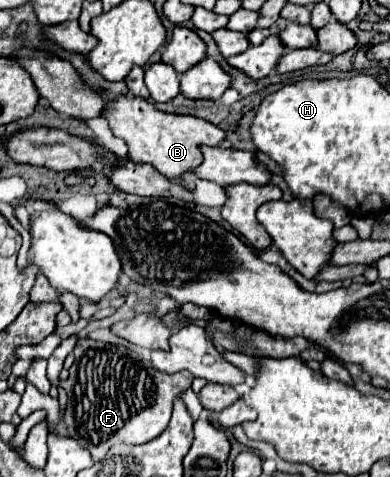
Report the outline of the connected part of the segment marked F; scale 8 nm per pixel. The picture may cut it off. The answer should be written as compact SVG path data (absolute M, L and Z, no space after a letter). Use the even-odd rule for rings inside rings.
M79 339L73 355L75 363L69 369L69 379L61 383L69 397L63 421L67 423L69 435L77 439L81 447L89 449L93 461L101 461L111 445L147 443L165 431L173 401L181 391L187 391L195 379L187 371L165 375L135 349L93 339Z

